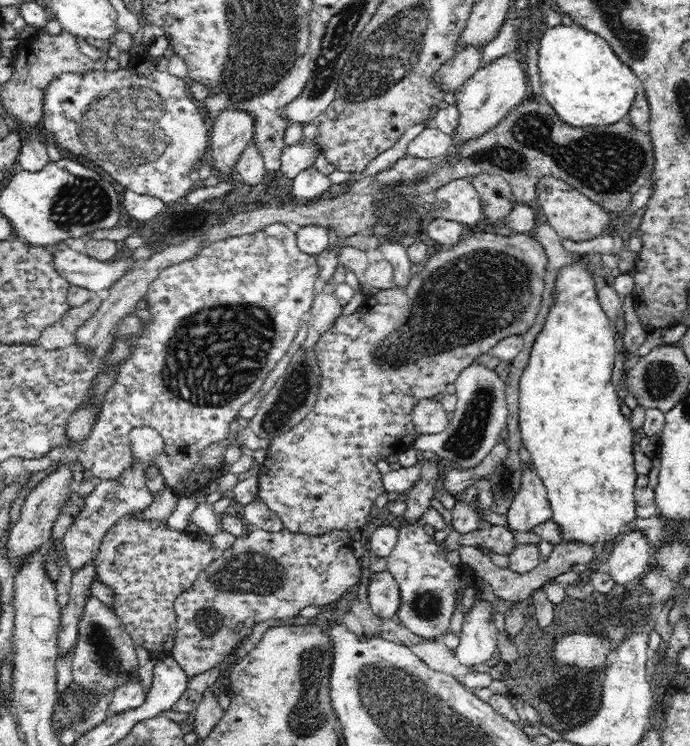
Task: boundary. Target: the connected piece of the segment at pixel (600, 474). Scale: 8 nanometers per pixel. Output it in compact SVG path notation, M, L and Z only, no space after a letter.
M576 260L560 270L556 278L556 288L554 295L556 300L550 306L546 314L546 322L542 326L540 334L534 341L528 366L524 369L519 381L519 429L523 447L532 455L532 466L537 470L538 476L542 479L547 490L549 500L549 509L552 512L552 521L558 525L561 530L562 542L564 543L584 543L585 546L594 546L594 544L611 543L616 539L627 525L637 518L635 512L635 487L636 470L634 469L634 437L635 433L630 426L631 421L620 413L620 398L614 390L614 384L611 382L614 370L614 357L616 356L616 330L608 315L602 310L598 302L597 290L599 280L588 272L586 264Z

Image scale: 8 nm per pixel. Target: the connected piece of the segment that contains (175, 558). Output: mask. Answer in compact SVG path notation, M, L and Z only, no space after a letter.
M142 512L126 516L116 525L112 526L108 532L106 532L102 540L102 544L100 545L100 550L98 550L96 556L92 558L92 563L96 565L96 578L101 583L104 583L108 585L108 587L114 589L114 612L118 615L118 617L120 617L125 631L133 638L133 642L138 646L142 646L142 648L145 648L157 658L166 658L170 657L170 650L173 647L173 640L175 634L177 633L176 624L178 617L176 617L176 613L174 612L174 602L177 596L181 592L184 592L184 589L190 588L190 586L195 583L201 569L206 568L216 558L216 556L219 555L219 553L214 547L211 546L211 544L205 542L205 540L190 539L184 531L172 530L169 526L167 526L168 523L166 523L166 520L144 521L144 519L140 517L140 514L142 514Z

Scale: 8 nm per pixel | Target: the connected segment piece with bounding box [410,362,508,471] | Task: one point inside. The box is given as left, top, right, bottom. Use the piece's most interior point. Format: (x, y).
(474, 427)

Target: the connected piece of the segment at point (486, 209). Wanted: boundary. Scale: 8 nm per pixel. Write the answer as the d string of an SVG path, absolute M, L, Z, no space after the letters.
M478 174L473 177L472 184L482 199L483 213L488 222L493 225L502 223L504 216L513 209L510 204L511 186L499 175Z

